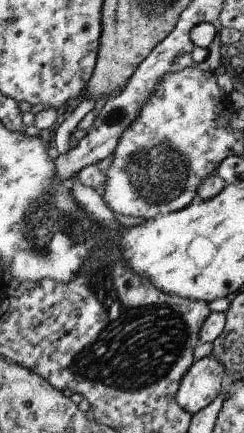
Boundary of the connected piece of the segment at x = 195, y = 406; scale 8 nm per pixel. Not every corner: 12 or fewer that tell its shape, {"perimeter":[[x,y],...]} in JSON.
{"perimeter":[[193,361],[176,391],[191,415],[222,392],[222,365]]}

